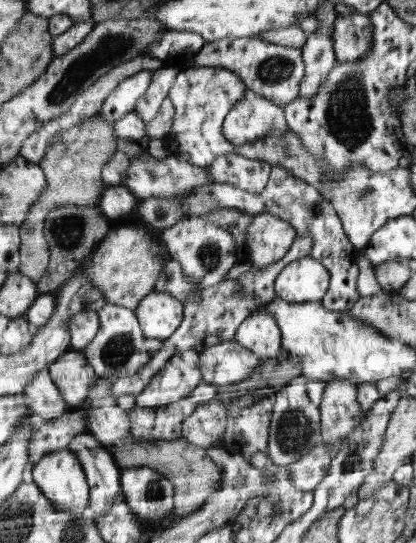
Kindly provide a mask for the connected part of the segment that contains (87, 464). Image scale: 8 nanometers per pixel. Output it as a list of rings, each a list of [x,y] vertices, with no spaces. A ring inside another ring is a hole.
[[[85,427],[80,433],[73,436],[72,442],[67,447],[72,450],[74,454],[81,461],[84,466],[86,478],[91,489],[91,500],[89,501],[88,514],[92,519],[104,516],[116,500],[116,494],[121,494],[120,475],[121,471],[115,464],[111,452],[96,440],[96,438]]]

